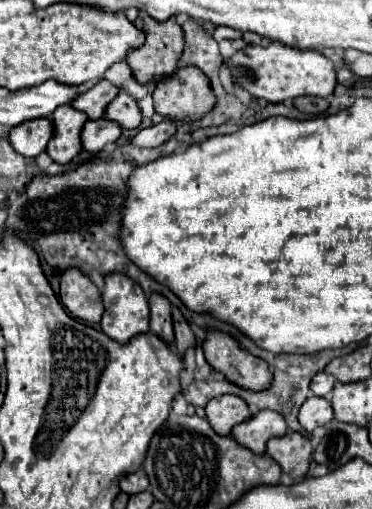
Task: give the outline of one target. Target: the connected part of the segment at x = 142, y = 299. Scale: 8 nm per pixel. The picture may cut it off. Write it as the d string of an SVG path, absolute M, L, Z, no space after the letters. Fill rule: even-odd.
M106 274L102 290L102 330L116 342L128 342L132 336L148 330L148 300L144 290L126 274Z

